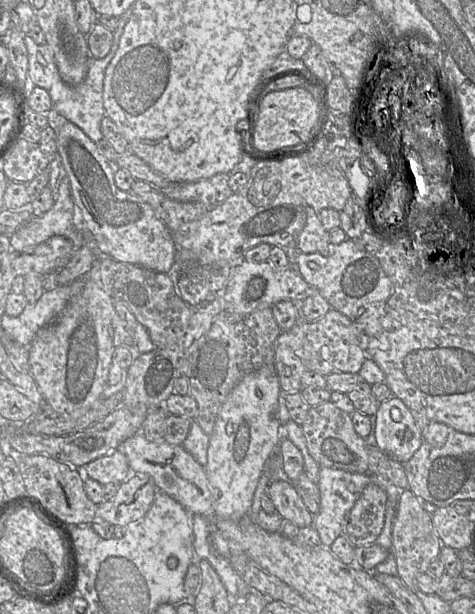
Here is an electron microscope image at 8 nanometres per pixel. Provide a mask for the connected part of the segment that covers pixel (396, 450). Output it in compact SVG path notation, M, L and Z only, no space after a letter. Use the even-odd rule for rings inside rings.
M395 396L379 402L375 414L375 440L379 450L397 462L406 463L422 444L422 432L411 410ZM397 407L402 415L399 422L391 418L390 410Z

